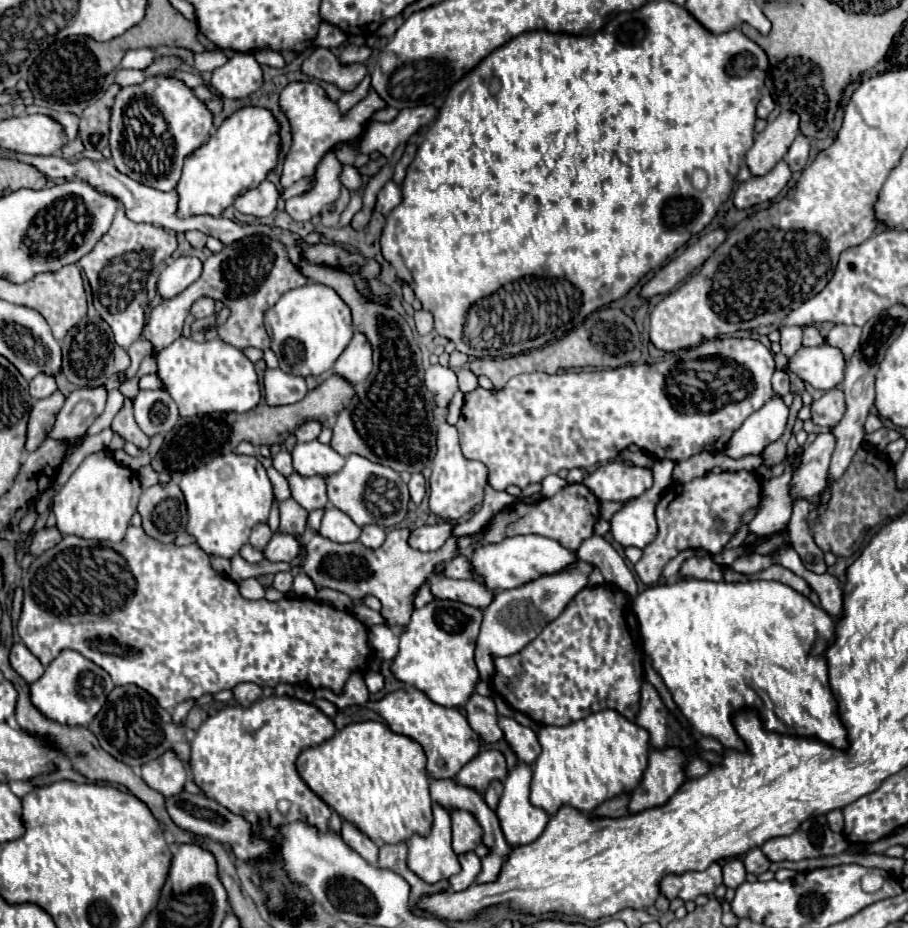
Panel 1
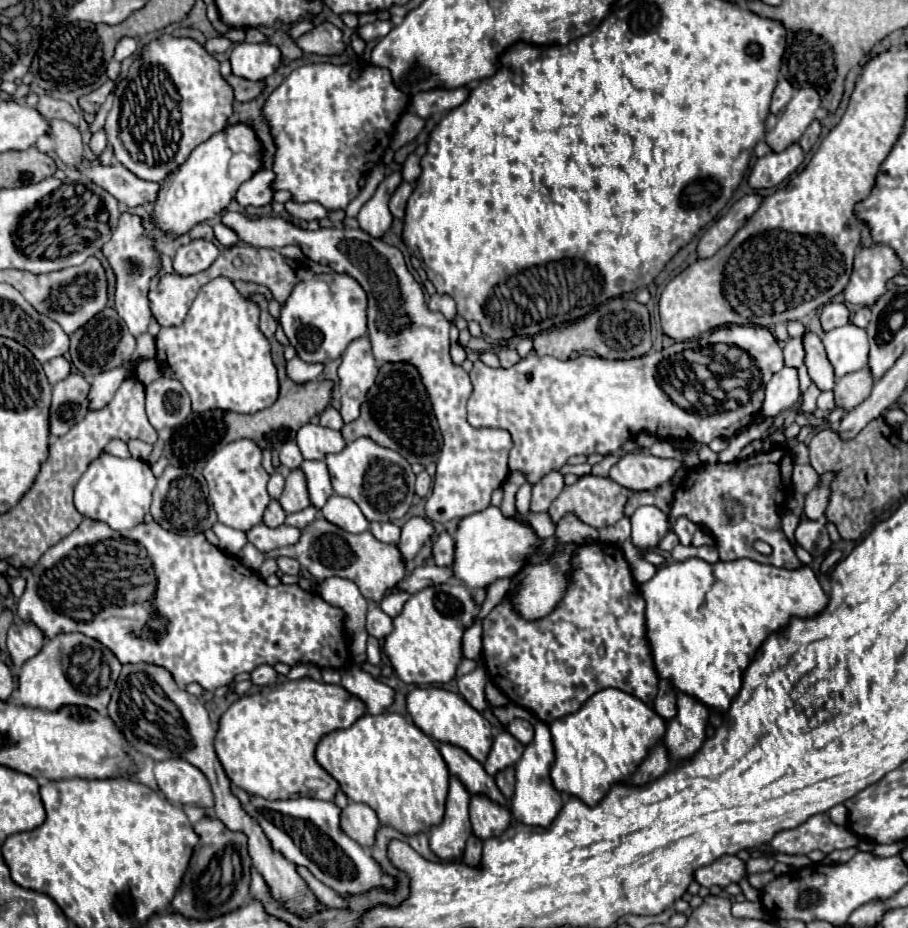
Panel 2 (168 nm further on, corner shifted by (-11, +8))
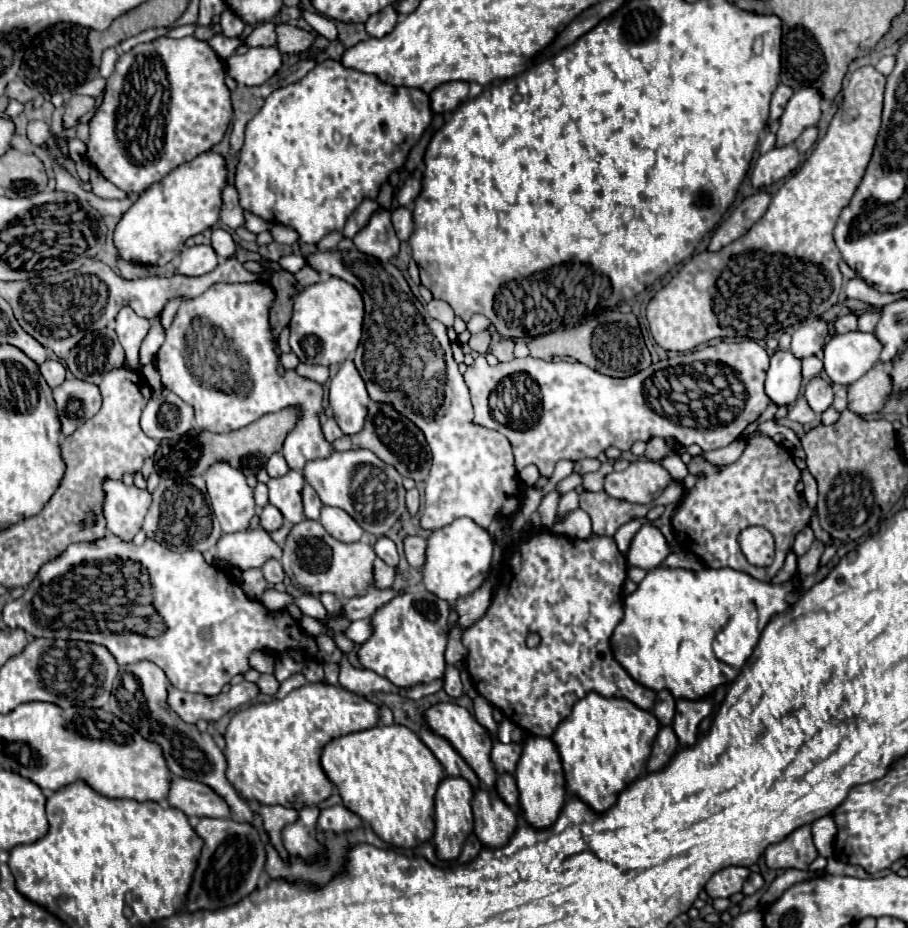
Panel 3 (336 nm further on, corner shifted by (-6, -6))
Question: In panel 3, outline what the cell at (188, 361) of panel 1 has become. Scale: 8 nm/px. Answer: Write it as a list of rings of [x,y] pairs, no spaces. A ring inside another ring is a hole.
[[[255,282],[255,284],[213,284],[201,296],[181,302],[177,316],[165,334],[165,342],[155,356],[155,366],[161,374],[163,386],[167,390],[175,392],[183,402],[193,406],[195,422],[201,430],[231,432],[231,430],[239,430],[239,428],[255,422],[259,416],[265,416],[267,412],[279,412],[281,408],[287,408],[287,406],[299,406],[303,416],[301,416],[297,428],[287,436],[285,446],[283,446],[283,456],[291,470],[303,472],[303,468],[309,460],[325,458],[331,452],[331,444],[323,438],[319,418],[317,418],[317,412],[321,410],[323,388],[317,382],[301,378],[295,370],[287,370],[285,376],[277,374],[279,356],[277,356],[275,344],[271,340],[269,316],[267,316],[269,304],[273,300],[275,300],[275,292],[267,284],[261,284],[261,282]],[[201,320],[211,324],[207,330],[213,330],[213,332],[203,334]]]

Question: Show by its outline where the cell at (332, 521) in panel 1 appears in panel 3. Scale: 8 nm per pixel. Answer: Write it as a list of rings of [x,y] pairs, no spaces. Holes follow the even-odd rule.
[[[323,506],[319,522],[333,538],[337,538],[341,542],[357,542],[363,536],[361,526],[347,512],[343,512],[339,508]]]

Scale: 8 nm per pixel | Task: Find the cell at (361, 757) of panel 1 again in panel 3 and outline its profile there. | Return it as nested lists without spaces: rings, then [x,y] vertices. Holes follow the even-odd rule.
[[[377,724],[369,730],[335,738],[323,748],[321,768],[325,770],[327,778],[337,786],[343,798],[343,806],[355,812],[357,816],[361,816],[381,840],[397,848],[415,848],[417,844],[431,840],[435,832],[433,800],[435,800],[437,784],[441,784],[441,780],[445,778],[445,770],[413,730],[395,724],[393,726]]]

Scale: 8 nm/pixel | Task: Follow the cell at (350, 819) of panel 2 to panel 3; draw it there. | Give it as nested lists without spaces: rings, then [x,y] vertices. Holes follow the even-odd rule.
[[[333,806],[327,810],[321,810],[319,816],[319,828],[323,832],[349,832],[349,830],[357,830],[361,828],[363,822],[357,814],[349,812],[345,806]]]

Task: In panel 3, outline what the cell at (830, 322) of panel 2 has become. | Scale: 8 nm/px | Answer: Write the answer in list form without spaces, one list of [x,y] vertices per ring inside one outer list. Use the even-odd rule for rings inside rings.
[[[849,314],[849,316],[841,316],[835,320],[835,334],[845,334],[845,332],[851,332],[857,328],[857,316],[855,314]]]

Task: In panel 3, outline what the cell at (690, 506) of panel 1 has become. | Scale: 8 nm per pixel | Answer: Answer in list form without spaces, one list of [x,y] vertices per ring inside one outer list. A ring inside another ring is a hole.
[[[755,436],[747,440],[747,448],[739,462],[717,468],[695,456],[689,464],[691,474],[703,472],[705,478],[699,480],[681,500],[677,514],[671,520],[675,538],[683,550],[695,550],[709,568],[733,568],[747,572],[749,576],[771,582],[785,564],[785,556],[793,546],[797,532],[811,518],[811,510],[805,500],[795,492],[795,484],[801,478],[793,462],[793,454],[765,436]],[[749,526],[763,526],[775,538],[775,562],[769,568],[757,568],[747,562],[739,546],[739,534]]]

